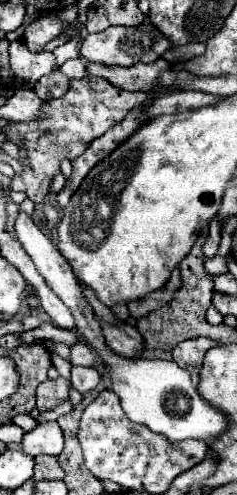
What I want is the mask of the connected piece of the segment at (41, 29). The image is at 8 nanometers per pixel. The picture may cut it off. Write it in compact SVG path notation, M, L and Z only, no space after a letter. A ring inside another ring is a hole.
M56 16L36 18L30 26L26 26L24 44L32 52L42 52L42 48L60 34L60 30L62 30L62 22Z

